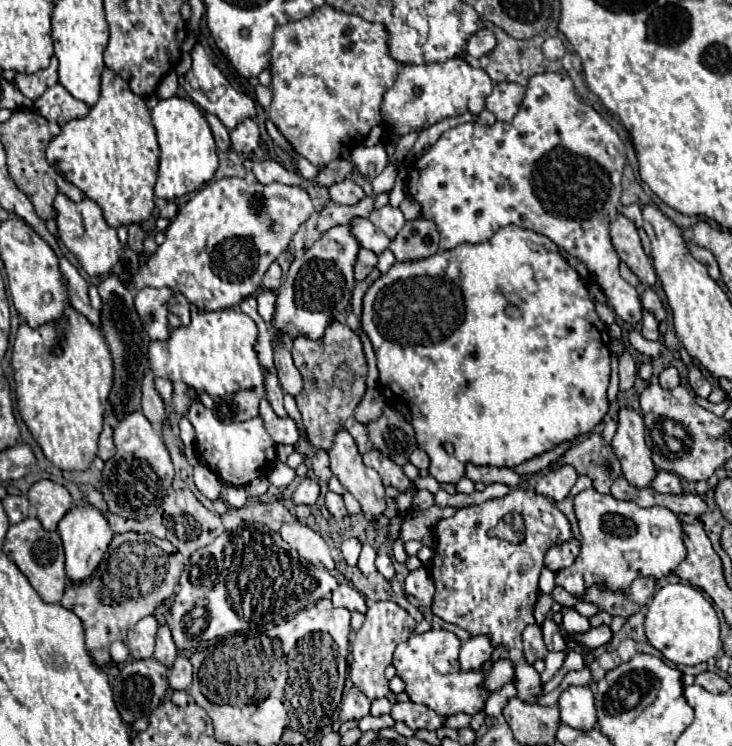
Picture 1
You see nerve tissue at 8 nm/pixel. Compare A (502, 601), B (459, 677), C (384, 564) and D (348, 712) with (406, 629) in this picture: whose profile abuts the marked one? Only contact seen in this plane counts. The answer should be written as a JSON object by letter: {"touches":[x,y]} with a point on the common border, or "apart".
{"A":"apart","B":{"touches":[396,646]},"C":"apart","D":{"touches":[363,692]}}

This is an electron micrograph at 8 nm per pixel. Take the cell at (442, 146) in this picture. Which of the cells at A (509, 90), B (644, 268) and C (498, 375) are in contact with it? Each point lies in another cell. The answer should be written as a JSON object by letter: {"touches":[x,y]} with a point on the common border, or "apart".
{"A":{"touches":[517,110]},"B":{"touches":[611,238]},"C":{"touches":[501,228]}}

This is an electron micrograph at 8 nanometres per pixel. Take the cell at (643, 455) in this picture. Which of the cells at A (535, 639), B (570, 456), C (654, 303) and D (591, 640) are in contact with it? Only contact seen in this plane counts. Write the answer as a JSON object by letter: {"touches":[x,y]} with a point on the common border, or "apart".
{"A":"apart","B":{"touches":[617,457]},"C":"apart","D":"apart"}

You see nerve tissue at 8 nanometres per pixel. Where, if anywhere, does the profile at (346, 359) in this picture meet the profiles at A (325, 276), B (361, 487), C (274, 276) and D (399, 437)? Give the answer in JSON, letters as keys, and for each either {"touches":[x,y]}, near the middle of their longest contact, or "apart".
{"A":{"touches":[311,338]},"B":{"touches":[352,438]},"C":"apart","D":{"touches":[368,436]}}

